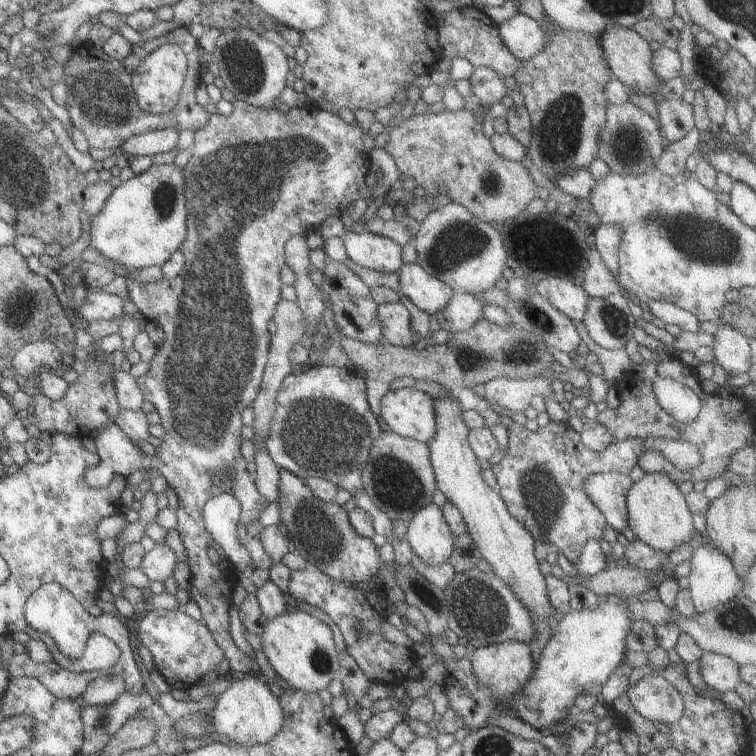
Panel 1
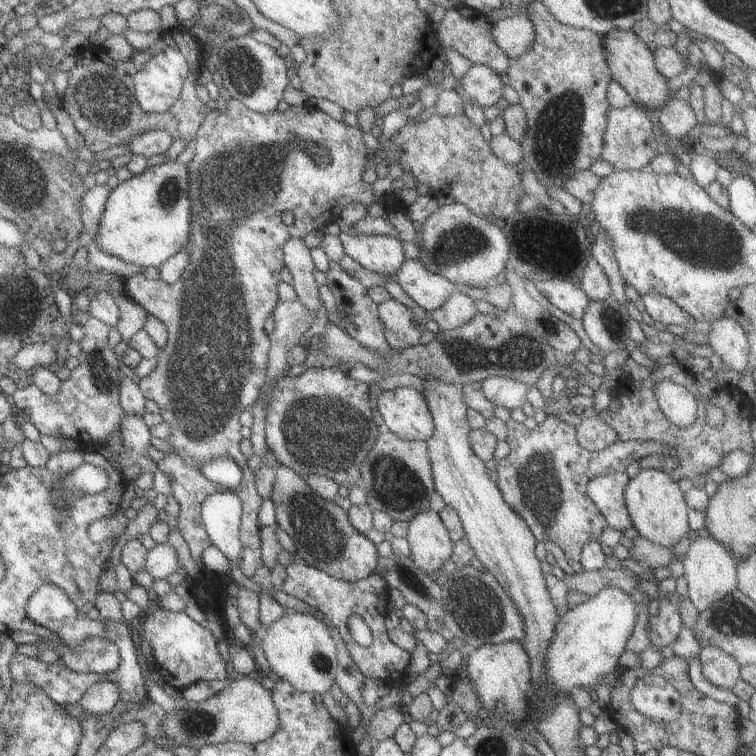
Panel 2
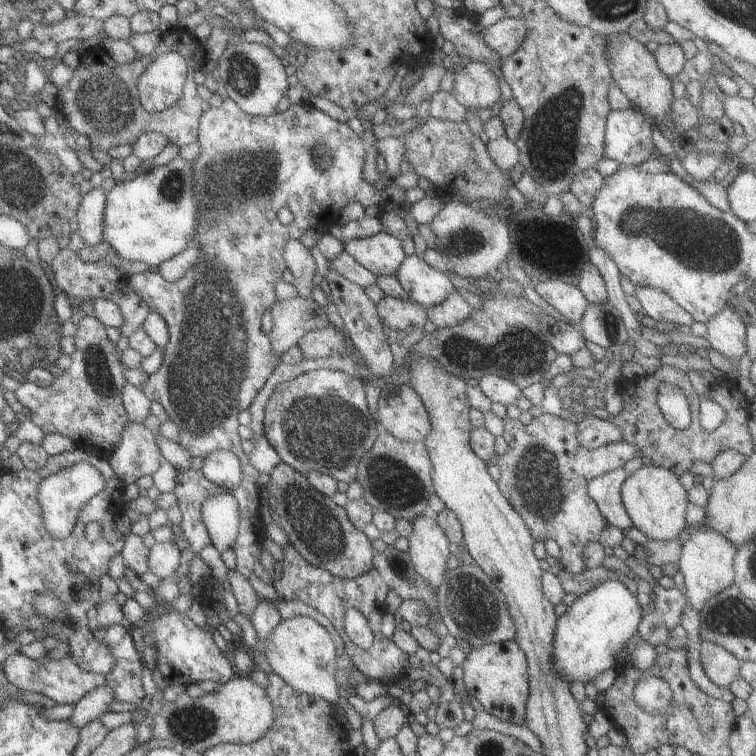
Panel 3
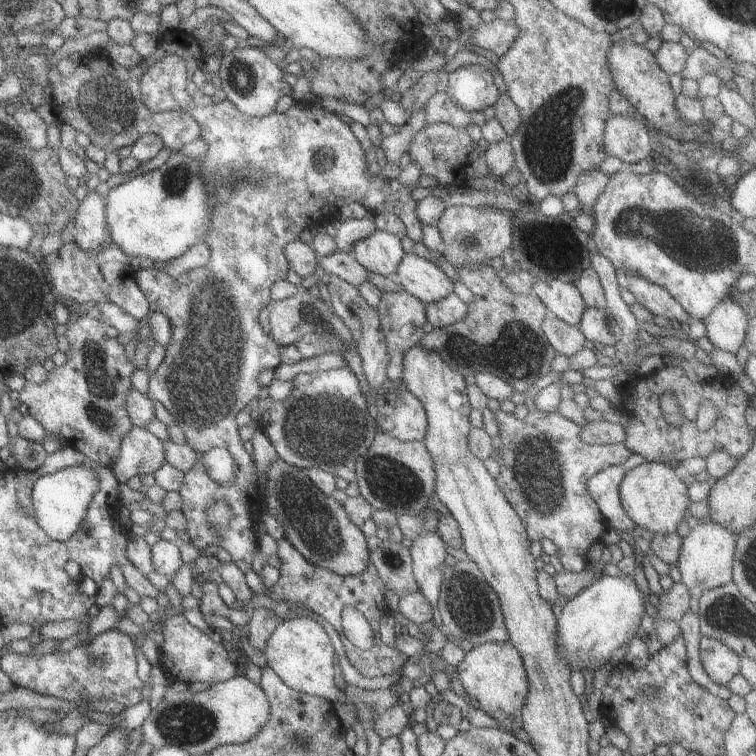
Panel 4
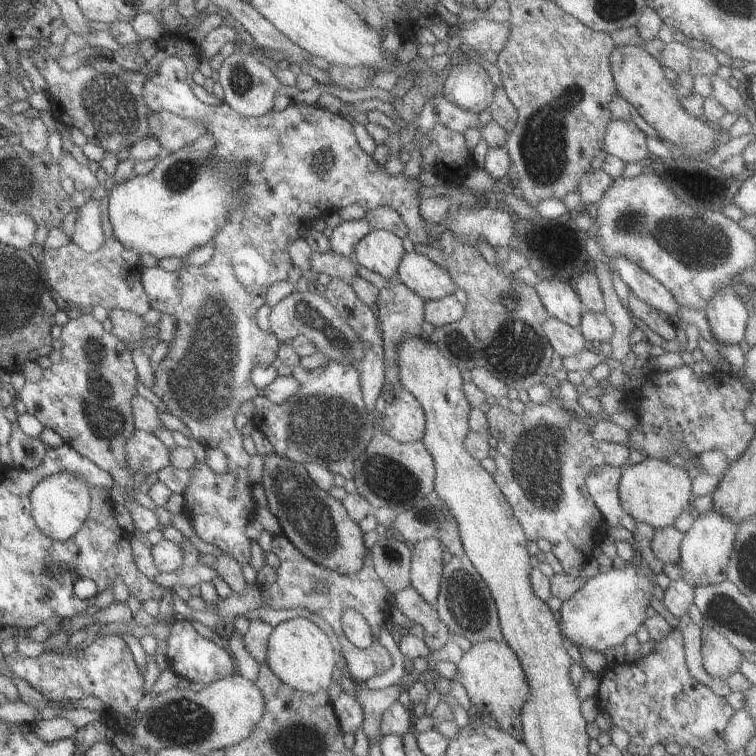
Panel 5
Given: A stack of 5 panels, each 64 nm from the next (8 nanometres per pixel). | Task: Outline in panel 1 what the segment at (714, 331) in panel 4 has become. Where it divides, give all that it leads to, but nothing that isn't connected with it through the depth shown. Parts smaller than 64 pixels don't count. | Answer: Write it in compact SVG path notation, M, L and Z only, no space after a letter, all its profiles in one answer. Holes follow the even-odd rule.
M716 322L717 330L711 335L715 362L725 374L737 376L749 368L750 349L748 339L727 324Z

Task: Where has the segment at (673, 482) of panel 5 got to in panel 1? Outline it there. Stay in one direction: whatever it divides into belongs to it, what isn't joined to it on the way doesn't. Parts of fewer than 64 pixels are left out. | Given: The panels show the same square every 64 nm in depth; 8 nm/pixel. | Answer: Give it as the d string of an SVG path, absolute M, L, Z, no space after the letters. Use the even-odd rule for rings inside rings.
M645 472L639 480L631 482L625 494L625 509L627 526L638 540L653 550L670 555L680 544L693 544L699 539L693 532L691 514L684 496L665 474Z

